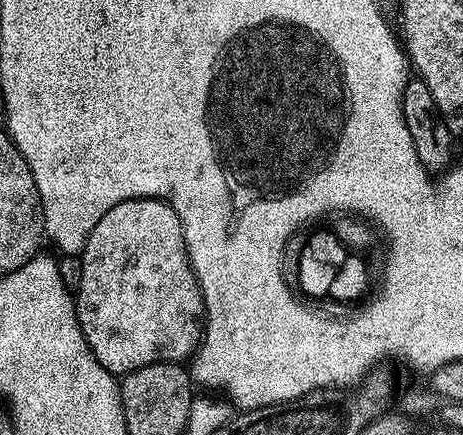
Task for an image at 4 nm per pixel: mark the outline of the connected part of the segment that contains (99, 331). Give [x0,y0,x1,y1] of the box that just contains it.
[76,198,204,376]

